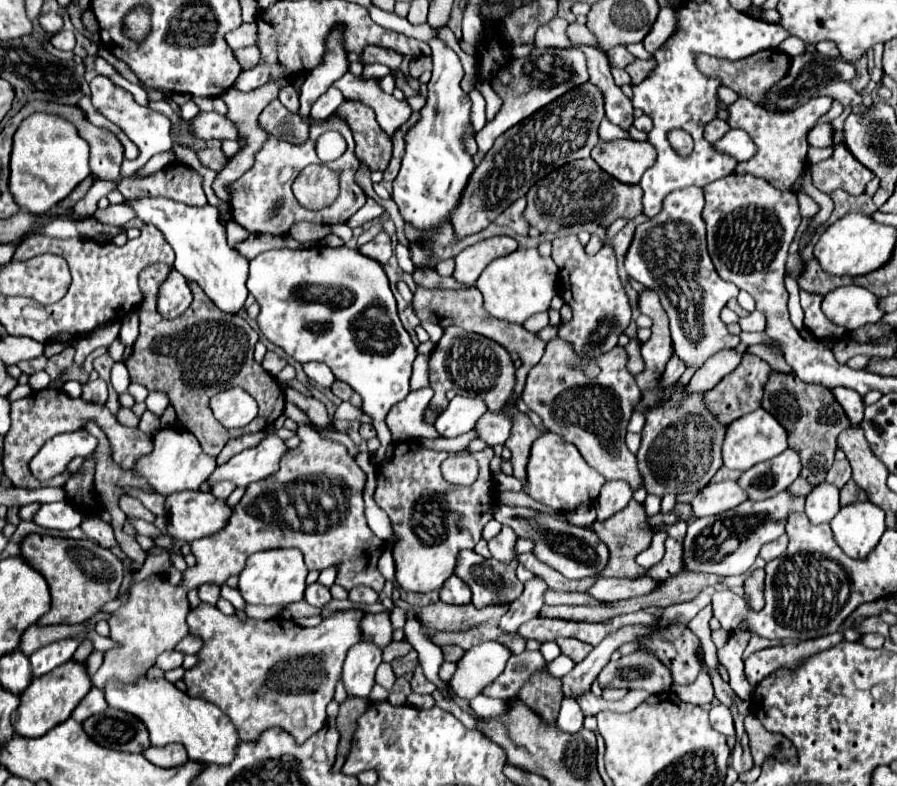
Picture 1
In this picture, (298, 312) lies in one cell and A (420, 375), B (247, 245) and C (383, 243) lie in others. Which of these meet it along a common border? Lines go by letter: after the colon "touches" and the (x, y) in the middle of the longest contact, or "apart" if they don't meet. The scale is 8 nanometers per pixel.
A: touches (411, 373)
B: touches (275, 248)
C: touches (369, 257)

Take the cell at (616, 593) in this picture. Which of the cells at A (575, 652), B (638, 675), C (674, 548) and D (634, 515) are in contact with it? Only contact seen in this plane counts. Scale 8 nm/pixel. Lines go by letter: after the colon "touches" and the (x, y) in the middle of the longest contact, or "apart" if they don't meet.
A: apart
B: apart
C: touches (652, 578)
D: touches (620, 577)

